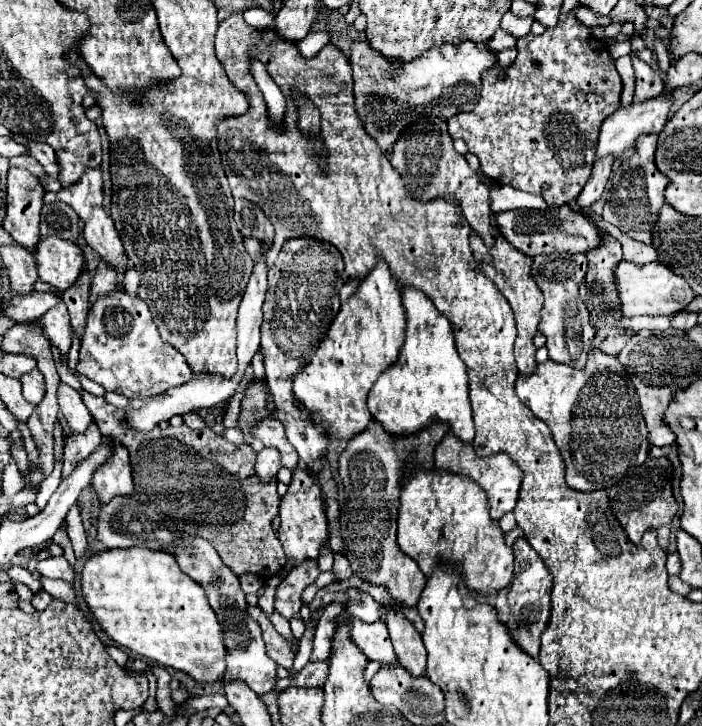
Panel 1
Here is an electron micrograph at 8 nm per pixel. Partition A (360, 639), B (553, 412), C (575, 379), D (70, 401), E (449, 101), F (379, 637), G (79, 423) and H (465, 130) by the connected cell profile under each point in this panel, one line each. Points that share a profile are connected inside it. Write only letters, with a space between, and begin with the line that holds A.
A F
B C
D G
E
H

